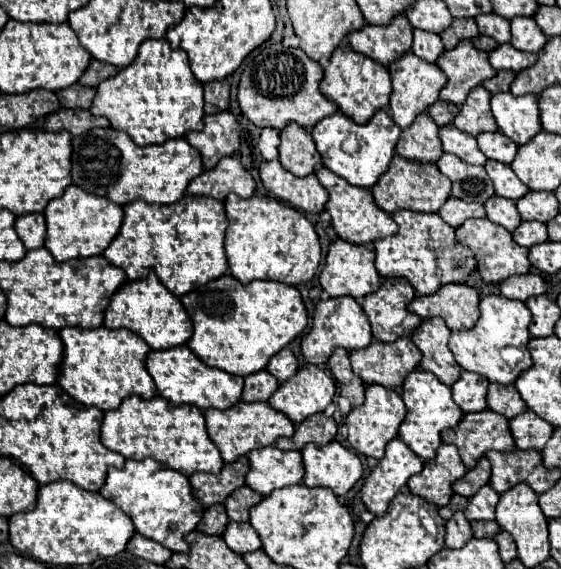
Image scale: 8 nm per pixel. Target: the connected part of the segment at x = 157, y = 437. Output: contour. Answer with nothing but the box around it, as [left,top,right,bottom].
[102,395,224,477]

